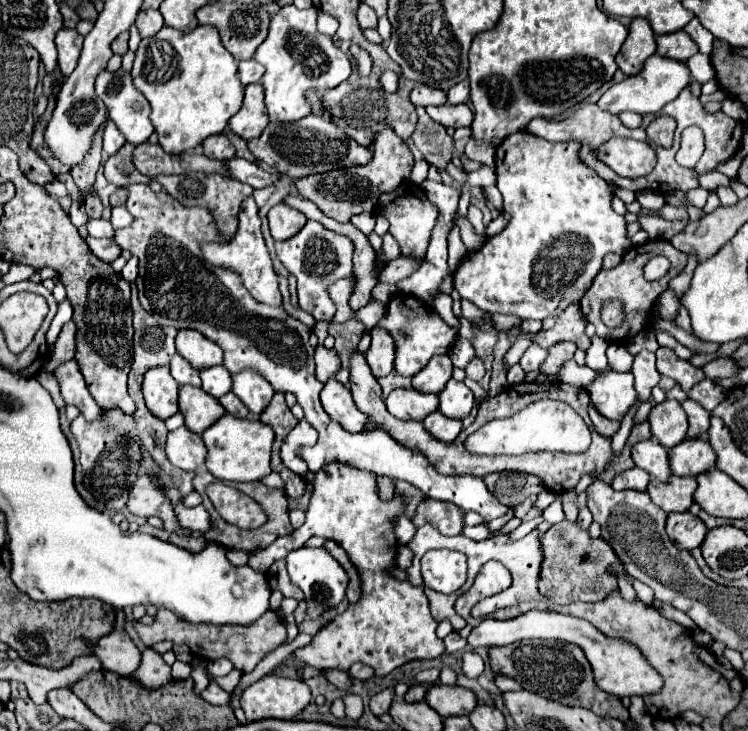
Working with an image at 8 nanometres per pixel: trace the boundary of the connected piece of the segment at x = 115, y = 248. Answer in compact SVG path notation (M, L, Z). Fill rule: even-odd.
M88 236L86 242L88 242L90 250L104 262L114 262L122 252L120 246L112 238L92 238L92 236Z

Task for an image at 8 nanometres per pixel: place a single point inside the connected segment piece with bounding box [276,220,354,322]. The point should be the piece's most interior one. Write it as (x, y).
(316, 256)

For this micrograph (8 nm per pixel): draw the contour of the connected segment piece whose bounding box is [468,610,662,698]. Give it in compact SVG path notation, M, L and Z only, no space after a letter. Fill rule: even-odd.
M530 610L518 618L512 620L496 620L494 618L484 618L484 620L474 627L468 637L468 644L473 649L479 647L489 648L491 646L506 646L518 640L526 638L540 638L540 640L562 640L576 644L584 650L592 670L594 670L594 680L596 684L606 690L608 694L614 694L618 698L624 696L644 696L644 694L656 694L662 688L662 676L650 666L646 656L628 640L622 638L610 638L602 634L596 626L592 626L588 620L566 616L554 610Z

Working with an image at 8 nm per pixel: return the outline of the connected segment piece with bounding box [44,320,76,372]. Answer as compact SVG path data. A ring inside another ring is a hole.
M70 320L62 328L62 332L60 332L56 344L54 344L54 352L50 354L50 358L44 364L44 370L46 372L54 372L54 368L60 362L72 360L74 358L74 352L76 352L76 324L74 324L74 320Z

